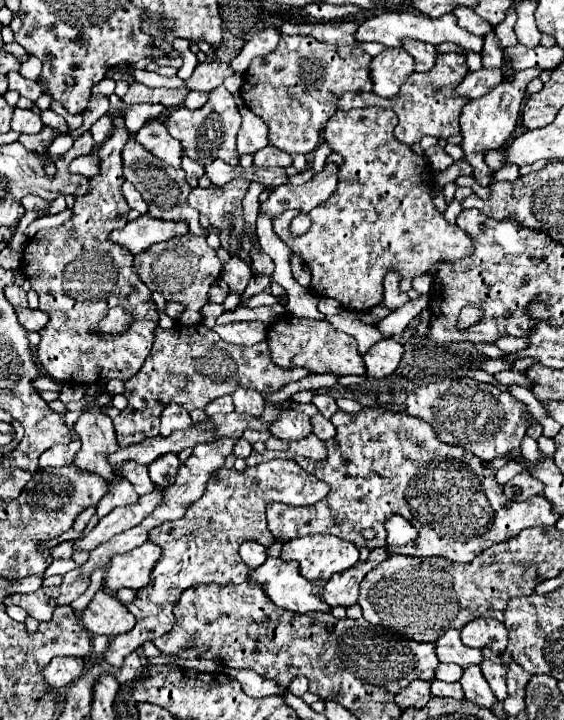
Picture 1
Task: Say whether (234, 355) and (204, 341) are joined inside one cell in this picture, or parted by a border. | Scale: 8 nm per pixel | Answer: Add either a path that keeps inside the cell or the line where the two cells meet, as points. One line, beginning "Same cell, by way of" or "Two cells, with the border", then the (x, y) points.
Same cell, by way of (229, 352)

